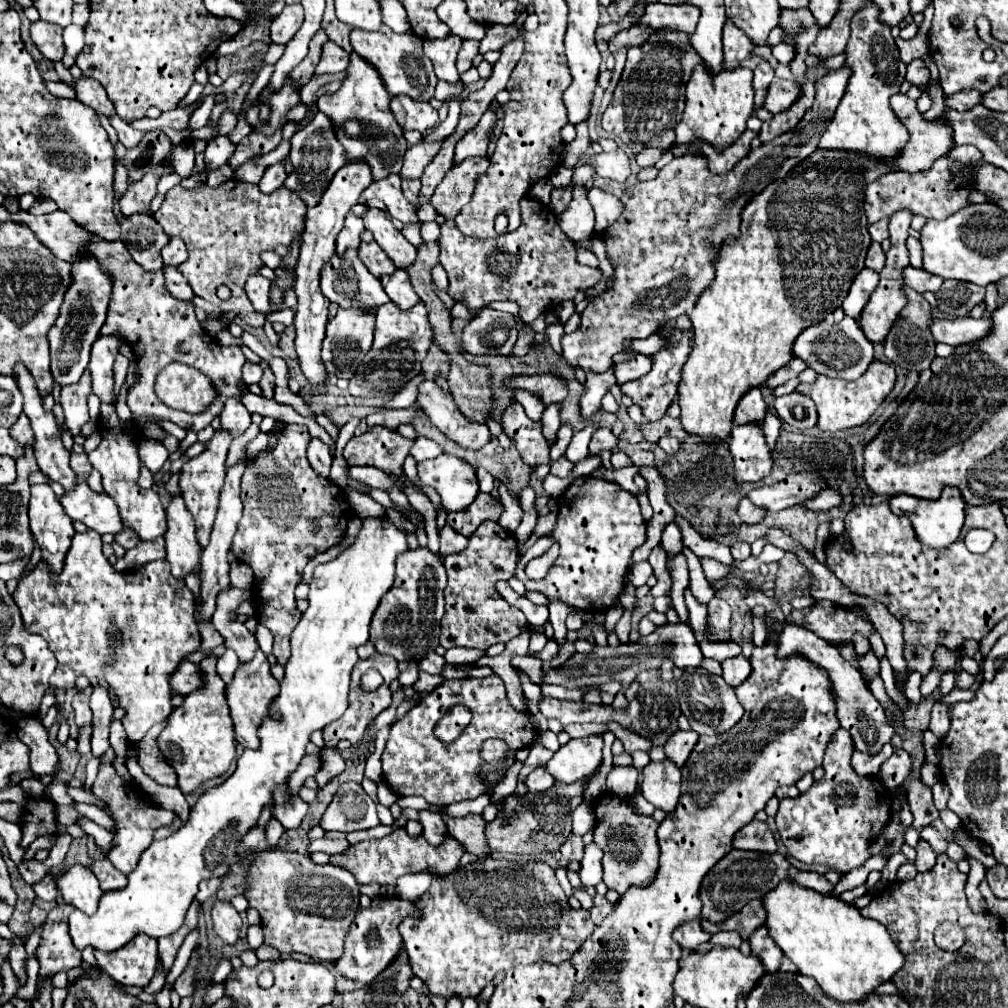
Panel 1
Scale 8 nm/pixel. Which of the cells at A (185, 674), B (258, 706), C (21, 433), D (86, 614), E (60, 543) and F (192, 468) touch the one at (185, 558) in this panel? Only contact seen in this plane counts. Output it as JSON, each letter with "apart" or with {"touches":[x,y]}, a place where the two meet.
{"A":"apart","B":"apart","C":"apart","D":{"touches":[171,572]},"E":"apart","F":{"touches":[193,520]}}

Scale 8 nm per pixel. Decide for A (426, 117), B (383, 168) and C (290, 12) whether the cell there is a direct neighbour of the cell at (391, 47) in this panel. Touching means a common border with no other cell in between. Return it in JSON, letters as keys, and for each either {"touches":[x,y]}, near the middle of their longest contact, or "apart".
{"A":{"touches":[411,98]},"B":{"touches":[377,71]},"C":"apart"}

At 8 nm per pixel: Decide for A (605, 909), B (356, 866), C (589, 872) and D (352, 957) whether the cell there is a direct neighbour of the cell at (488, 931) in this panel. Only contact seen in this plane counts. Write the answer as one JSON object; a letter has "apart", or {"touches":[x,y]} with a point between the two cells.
{"A":{"touches":[591,917]},"B":{"touches":[448,873]},"C":"apart","D":{"touches":[405,918]}}

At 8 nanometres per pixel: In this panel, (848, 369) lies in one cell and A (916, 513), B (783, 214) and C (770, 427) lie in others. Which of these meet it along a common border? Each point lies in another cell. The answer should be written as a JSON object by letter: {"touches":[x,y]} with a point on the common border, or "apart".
{"A":"apart","B":{"touches":[802,331]},"C":"apart"}

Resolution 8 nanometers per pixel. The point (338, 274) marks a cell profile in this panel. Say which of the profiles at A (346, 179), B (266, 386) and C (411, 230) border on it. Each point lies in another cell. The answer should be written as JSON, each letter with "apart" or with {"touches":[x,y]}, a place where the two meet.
{"A":{"touches":[319,279]},"B":"apart","C":"apart"}

